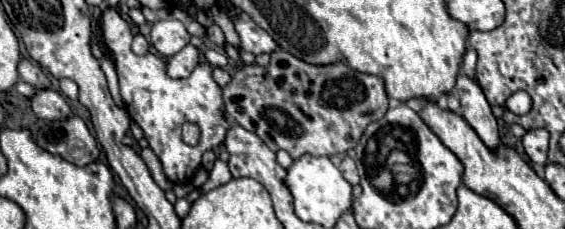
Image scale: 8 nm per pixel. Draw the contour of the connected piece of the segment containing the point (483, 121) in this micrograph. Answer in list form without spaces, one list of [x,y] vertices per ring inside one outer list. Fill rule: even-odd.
[[[459,73],[457,77],[457,85],[453,89],[461,101],[463,107],[463,117],[465,121],[475,129],[475,133],[481,137],[481,141],[495,149],[499,145],[499,129],[497,129],[497,121],[491,113],[491,105],[487,103],[481,87],[477,85],[475,79],[465,77],[463,73]]]

